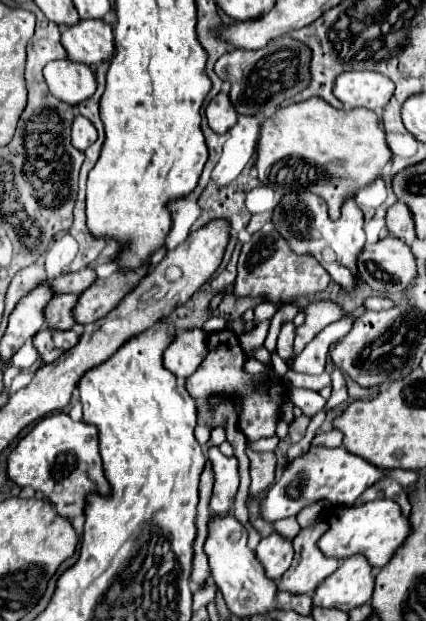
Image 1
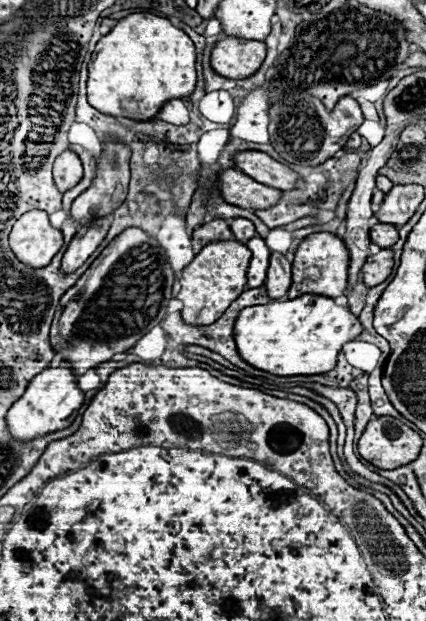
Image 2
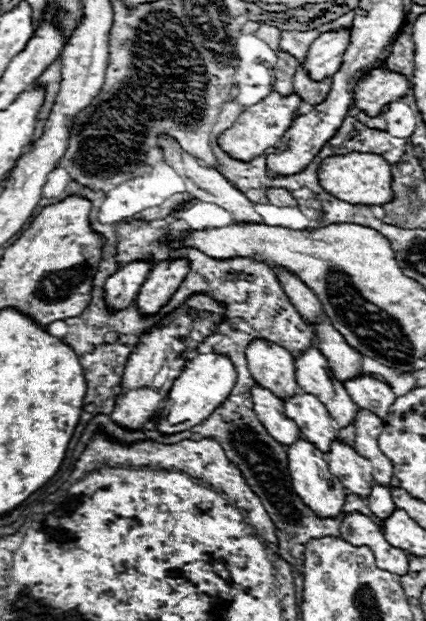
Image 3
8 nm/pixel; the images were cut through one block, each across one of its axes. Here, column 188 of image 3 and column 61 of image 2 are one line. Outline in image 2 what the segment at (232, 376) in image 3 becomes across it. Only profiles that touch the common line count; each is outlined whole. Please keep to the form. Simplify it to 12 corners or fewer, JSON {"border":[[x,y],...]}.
{"border":[[70,362],[48,366],[6,424],[32,440],[70,426],[84,394]]}

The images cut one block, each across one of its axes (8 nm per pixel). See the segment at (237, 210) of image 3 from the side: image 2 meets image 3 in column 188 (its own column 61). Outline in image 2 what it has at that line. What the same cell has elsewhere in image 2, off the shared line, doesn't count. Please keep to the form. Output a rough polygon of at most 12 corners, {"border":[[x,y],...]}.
{"border":[[72,150],[54,162],[54,182],[64,194],[82,180],[82,164]]}

